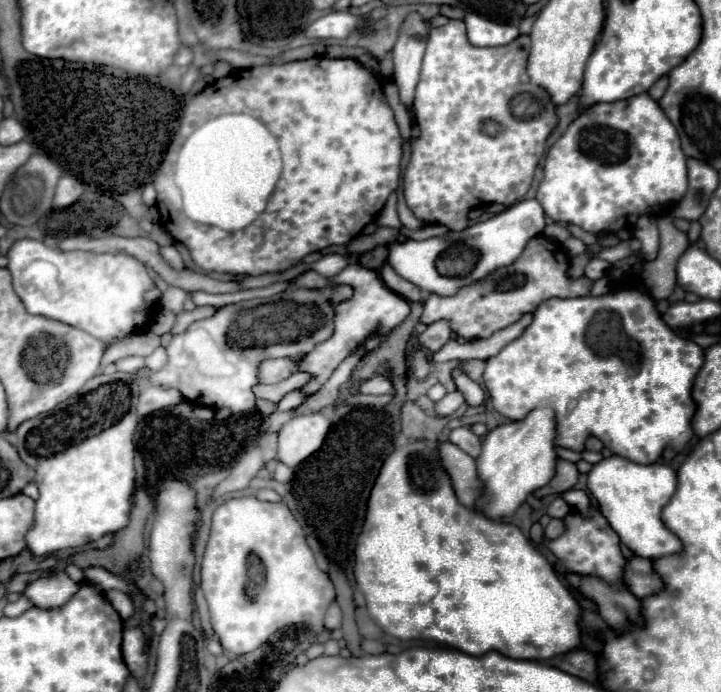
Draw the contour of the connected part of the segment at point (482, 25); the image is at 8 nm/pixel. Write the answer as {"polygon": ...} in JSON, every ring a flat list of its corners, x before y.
{"polygon":[[466,14,464,22,466,22,468,40,474,46,502,46,512,42,516,36,520,36,516,26,496,24,478,14]]}

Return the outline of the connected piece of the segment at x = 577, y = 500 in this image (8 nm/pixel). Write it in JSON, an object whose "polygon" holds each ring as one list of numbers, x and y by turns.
{"polygon":[[568,490,568,492,562,494,562,498,568,502,568,506,574,512,578,512,582,516,588,516,588,512,590,512,590,498,588,498,586,492,582,492,582,490]]}

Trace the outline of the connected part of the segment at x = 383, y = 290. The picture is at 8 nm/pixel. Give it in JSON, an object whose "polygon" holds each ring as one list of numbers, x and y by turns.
{"polygon":[[356,262,348,264,342,272,338,272,332,278,324,278,314,270,308,270,304,274,300,274,296,280,292,280,290,288,306,288,306,290,324,290,324,288,334,288,334,286,352,286,354,294,348,300,342,300,338,304,332,304,334,308,334,332,326,342,320,342,314,346,314,350,310,350,308,354,304,354,302,358,274,358,274,360,264,360,260,362,258,368,258,380,260,384,276,384,280,380,290,378,296,372,308,372,312,378,298,388,302,392,302,396,312,396,316,394,326,380,332,376,332,370,338,368,338,364,342,360,346,360,348,354,352,354,354,350,364,348,364,352,372,352,376,348,380,348,388,336,408,318,410,314,410,304,408,300,404,300,402,296,396,296,396,292,392,292,382,280,380,276,376,276,376,270,368,270]]}

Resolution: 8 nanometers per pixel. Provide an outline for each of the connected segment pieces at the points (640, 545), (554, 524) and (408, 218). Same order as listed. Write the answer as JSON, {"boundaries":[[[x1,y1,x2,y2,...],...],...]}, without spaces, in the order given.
{"boundaries":[[[620,456,604,458,588,472,588,492,594,496,602,516,620,536,620,542,644,558,674,554,682,548,680,540,668,532,660,520,662,508,676,492,676,472,664,464,634,464]],[[550,520,550,524,546,526,546,538,548,540,554,540,554,538,558,538,558,536,562,536,566,532,566,524,562,522,562,520]],[[398,200,398,214,400,214,400,220,406,228,412,228,412,230,418,230,422,226,420,220,416,220,416,226,414,226,414,214,410,212,410,208,406,206,404,200]]]}

